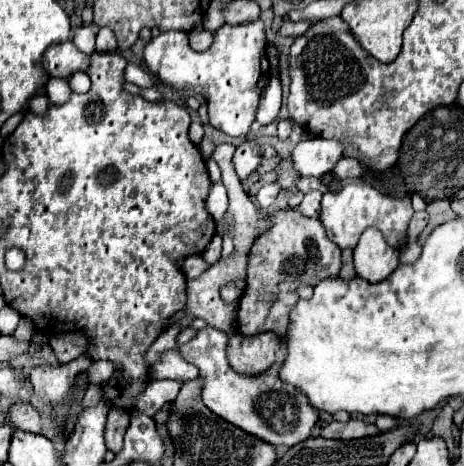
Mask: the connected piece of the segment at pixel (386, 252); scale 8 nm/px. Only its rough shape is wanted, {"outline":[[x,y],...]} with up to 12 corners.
{"outline":[[366,228],[354,248],[358,276],[380,282],[398,262],[378,228]]}

